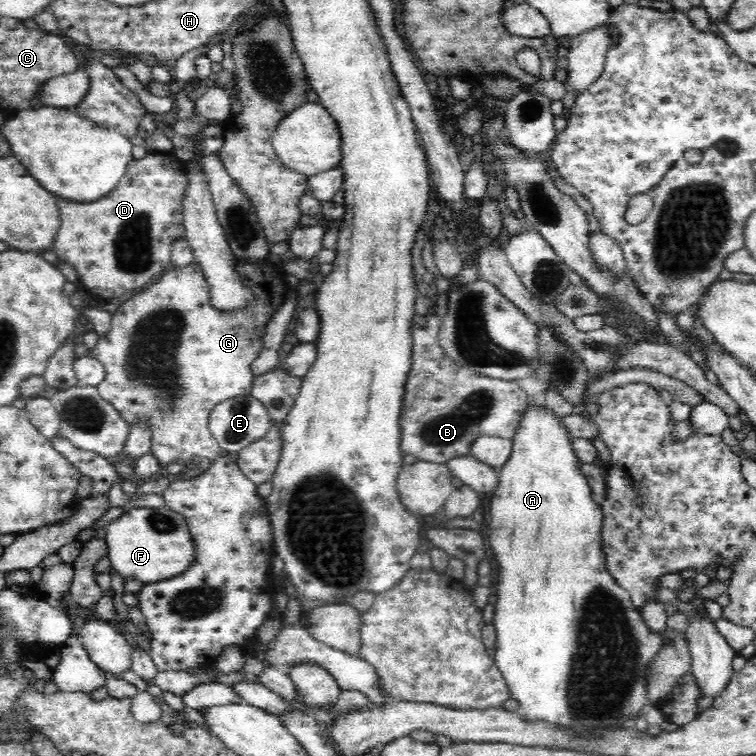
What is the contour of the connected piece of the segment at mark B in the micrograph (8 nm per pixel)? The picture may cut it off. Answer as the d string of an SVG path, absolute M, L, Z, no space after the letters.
M433 311L425 315L426 326L420 328L414 326L412 369L406 378L405 398L403 410L400 414L400 450L402 453L414 454L419 461L428 461L445 464L448 460L463 457L469 454L472 443L478 437L495 437L512 439L520 426L521 416L528 407L528 395L516 381L502 380L501 378L490 378L483 374L470 373L460 369L454 361L444 353L438 341L441 317Z

